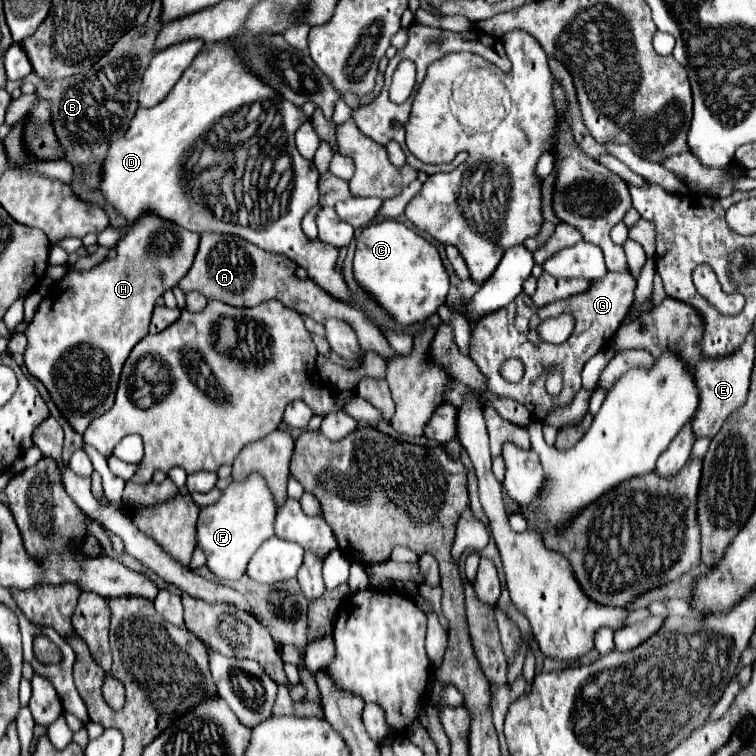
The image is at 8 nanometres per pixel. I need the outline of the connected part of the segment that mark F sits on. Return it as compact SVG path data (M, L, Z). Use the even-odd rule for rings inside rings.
M252 472L242 482L232 482L216 504L204 506L200 510L196 540L208 556L208 568L220 580L240 580L246 574L246 566L260 544L274 536L274 516L274 496L258 472Z

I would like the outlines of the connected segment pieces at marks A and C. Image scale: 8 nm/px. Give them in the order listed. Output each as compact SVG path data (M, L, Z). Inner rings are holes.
M204 232L194 264L188 270L188 274L178 282L178 288L182 292L196 290L196 292L202 292L210 300L220 300L220 302L226 302L228 306L238 306L238 308L254 308L266 300L280 300L282 304L294 308L296 312L310 316L318 324L322 324L326 316L334 316L338 320L344 320L346 324L350 324L350 328L356 330L364 352L374 350L386 360L396 356L390 344L382 340L380 330L362 312L330 298L312 280L298 280L294 276L294 270L296 270L296 264L290 258L260 250L258 246L250 244L248 240L242 240L240 236Z
M396 220L370 224L360 232L356 240L354 276L400 326L424 322L440 304L446 302L450 288L436 246Z

